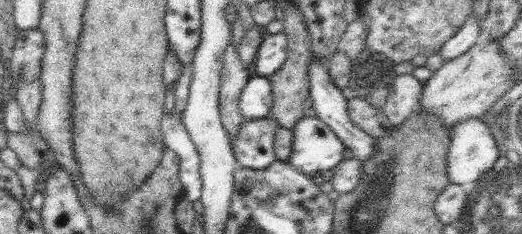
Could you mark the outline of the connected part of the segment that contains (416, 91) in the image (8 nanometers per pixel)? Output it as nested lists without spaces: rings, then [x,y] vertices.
[[[402,74],[395,77],[394,85],[388,94],[382,113],[393,126],[400,126],[410,114],[417,111],[424,83],[413,74]]]

